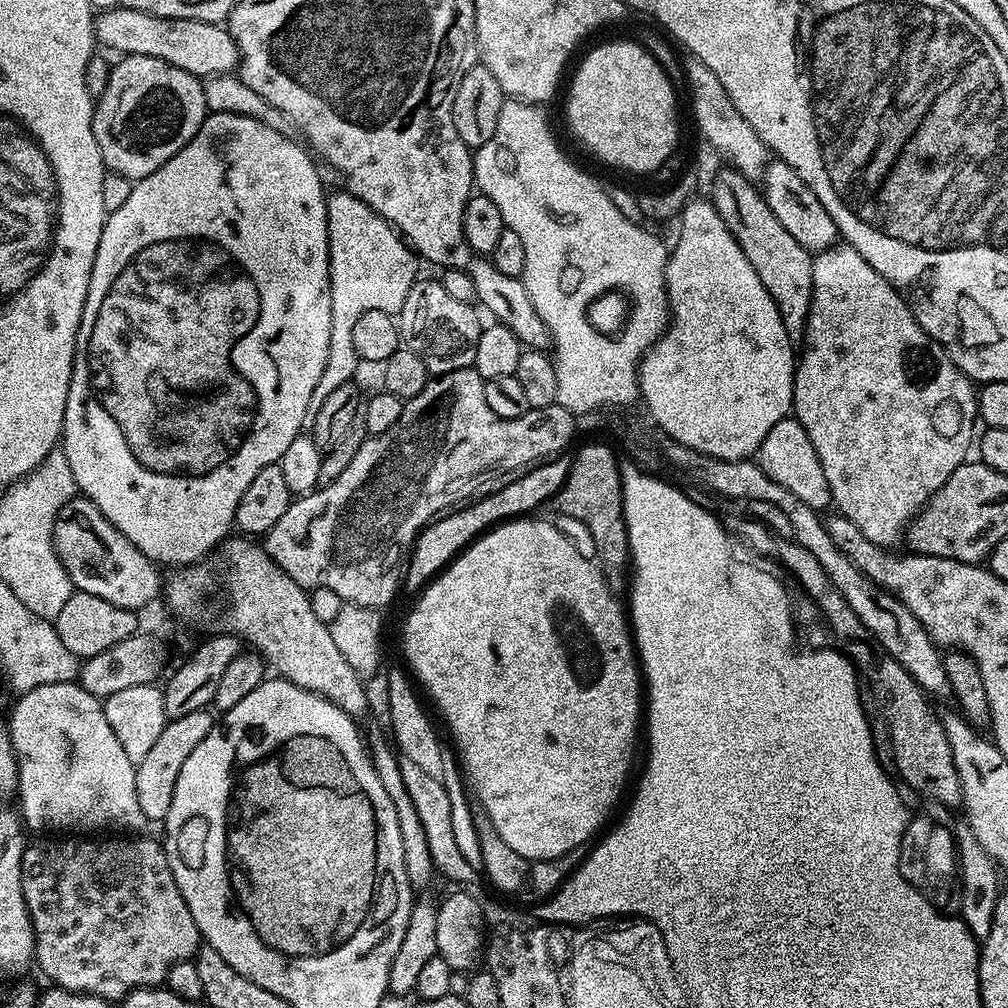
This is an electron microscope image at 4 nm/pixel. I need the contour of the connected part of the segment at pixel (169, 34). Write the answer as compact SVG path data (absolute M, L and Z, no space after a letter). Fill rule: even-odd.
M123 6L103 9L94 23L97 45L104 47L105 44L109 53L162 58L170 62L170 66L178 66L178 70L186 70L201 78L235 73L240 63L240 51L236 49L234 38L227 27L220 24L175 20Z

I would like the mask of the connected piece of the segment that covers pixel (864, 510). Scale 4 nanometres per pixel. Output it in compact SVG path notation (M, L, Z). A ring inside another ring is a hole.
M843 242L833 244L825 252L815 253L812 262L812 301L808 321L804 327L802 347L804 349L799 349L798 352L792 395L794 419L800 423L802 430L806 430L814 446L814 454L818 454L818 462L822 462L822 474L826 474L835 511L850 518L850 522L854 522L854 526L858 526L858 530L862 530L862 534L870 538L870 542L891 549L896 546L892 544L898 543L899 540L901 543L908 525L915 520L920 509L927 504L932 495L944 485L946 478L950 478L950 474L954 474L954 470L958 470L958 466L969 459L968 447L971 444L973 447L974 444L972 427L978 424L977 389L973 381L969 380L966 374L962 374L958 366L954 366L950 354L946 354L944 347L933 336L926 334L926 330L922 330L922 326L916 321L904 297L896 291L896 287L886 278L882 278L882 274L878 274L878 270L874 270L874 266L870 266L870 262L866 262L866 258L858 254L858 250Z

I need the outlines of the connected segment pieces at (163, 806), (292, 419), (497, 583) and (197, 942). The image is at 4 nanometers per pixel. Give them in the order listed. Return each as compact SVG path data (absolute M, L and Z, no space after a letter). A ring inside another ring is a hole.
M201 710L194 714L182 714L182 718L169 720L162 730L162 735L154 741L154 747L146 753L146 758L135 765L134 791L138 794L138 806L141 817L145 821L163 822L166 814L170 814L170 802L174 798L174 782L178 782L178 773L190 758L190 750L195 750L201 744L202 738L210 734L214 723L211 711Z
M213 112L204 117L196 137L182 146L170 162L154 170L154 174L133 183L130 199L119 210L107 213L104 222L76 339L72 381L66 398L62 450L66 454L66 462L70 462L70 470L74 470L74 482L81 493L91 493L88 492L91 488L100 492L107 488L120 492L124 488L124 496L96 494L91 499L104 517L157 566L199 564L207 552L215 553L229 539L228 527L233 527L242 494L246 494L246 488L254 482L258 470L277 463L282 454L286 454L286 446L301 435L303 428L300 427L306 424L310 394L314 394L314 386L318 386L318 378L322 378L322 370L326 370L332 313L328 202L320 172L316 169L317 161L303 143L295 144L294 141L292 136L278 134L278 130L270 130L270 126L254 118Z
M536 518L509 519L473 540L419 593L420 601L413 606L404 624L407 667L417 681L420 679L424 683L437 710L444 715L456 739L454 748L466 773L467 783L472 792L476 791L473 792L475 799L485 808L502 841L529 862L558 858L558 854L566 854L566 850L574 850L574 846L588 844L591 836L605 827L604 819L611 814L612 807L624 792L632 751L636 748L636 731L642 728L642 672L638 667L638 653L625 609L623 612L619 602L612 597L604 581L605 573L595 563L592 565L554 525L532 519Z
M140 836L137 840L128 838L112 838L116 840L76 840L80 838L36 838L24 850L22 858L22 878L24 879L24 897L28 913L32 919L32 929L36 935L35 963L52 979L51 983L58 988L71 992L85 992L103 1000L123 1001L136 988L154 988L163 985L168 978L170 966L180 960L190 960L202 947L202 937L194 922L194 914L190 914L190 906L186 906L186 898L182 898L182 890L178 890L178 882L174 882L174 874L170 870L170 862L164 853L164 845L159 839L147 840Z

